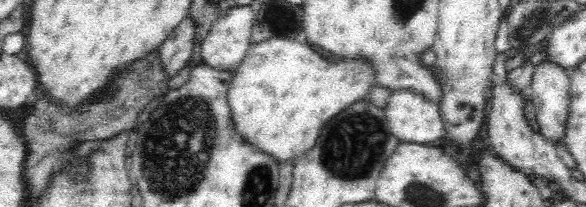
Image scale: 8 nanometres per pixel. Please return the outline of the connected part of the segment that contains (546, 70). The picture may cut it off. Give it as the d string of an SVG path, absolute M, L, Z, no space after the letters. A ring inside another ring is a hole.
M542 60L534 65L527 96L537 110L539 133L554 145L565 137L570 87L568 71L557 62Z

